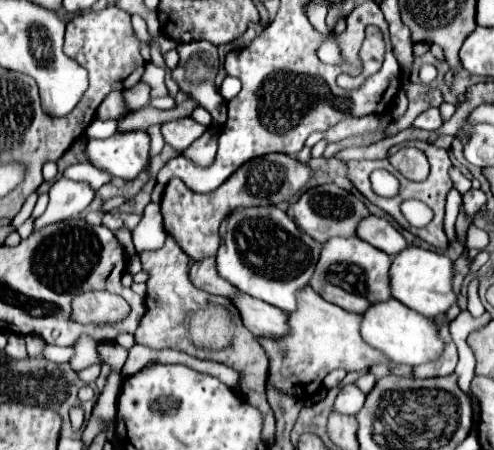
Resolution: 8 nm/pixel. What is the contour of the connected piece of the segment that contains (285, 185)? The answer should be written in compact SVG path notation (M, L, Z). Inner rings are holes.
M282 153L264 155L244 163L236 173L232 173L216 191L200 195L190 191L182 181L172 177L162 195L162 215L164 215L164 229L166 233L180 245L180 249L190 259L200 259L214 255L220 245L218 227L238 207L258 207L258 205L278 205L292 195L298 193L310 179L308 165L300 163Z

